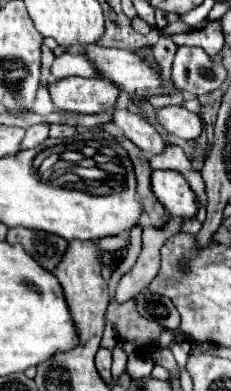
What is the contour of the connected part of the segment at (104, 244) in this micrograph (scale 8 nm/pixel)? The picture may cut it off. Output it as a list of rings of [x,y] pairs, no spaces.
[[[127,233],[115,235],[115,237],[103,237],[103,239],[95,241],[95,245],[97,245],[101,251],[111,251],[111,253],[121,251],[121,249],[125,249],[125,245],[127,245]]]

